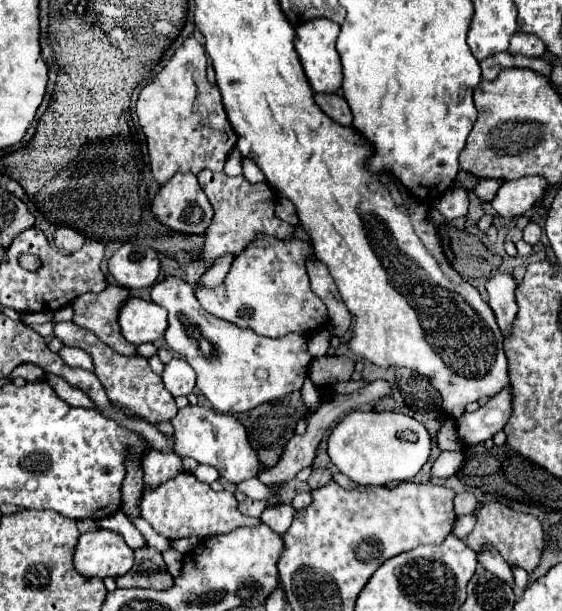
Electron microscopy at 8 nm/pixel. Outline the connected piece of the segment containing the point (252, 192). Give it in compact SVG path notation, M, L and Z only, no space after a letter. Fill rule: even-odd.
M201 171L197 175L201 189L205 191L207 199L211 201L215 215L211 221L211 227L203 233L205 245L197 255L197 261L213 263L223 253L239 255L257 233L267 233L277 239L289 239L293 235L293 227L279 217L275 217L275 193L267 183L249 183L243 175L229 177L225 173L213 173L213 171Z

